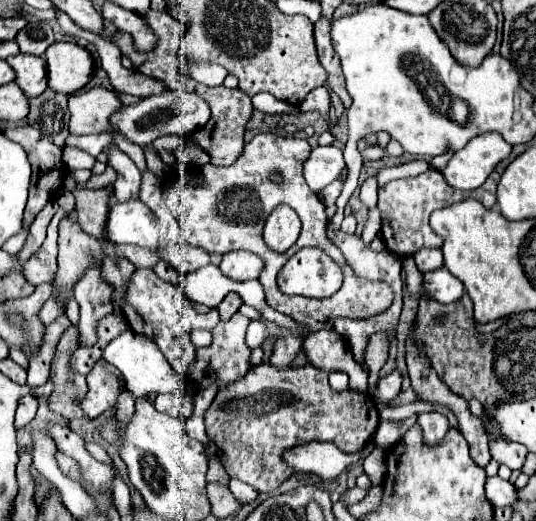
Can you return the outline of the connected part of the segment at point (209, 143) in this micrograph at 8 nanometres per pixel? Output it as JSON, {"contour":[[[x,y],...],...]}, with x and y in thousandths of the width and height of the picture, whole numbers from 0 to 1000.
{"contour":[[[334,144],[334,159],[338,159],[338,171],[368,179],[394,205],[394,228],[386,232],[382,251],[360,259],[360,267],[368,271],[368,278],[390,294],[397,317],[431,317],[431,313],[438,313],[442,301],[453,290],[453,251],[457,251],[457,236],[465,232],[468,209],[472,209],[468,205],[468,190],[453,175],[446,175],[446,171],[424,171],[416,163],[409,163],[409,167],[386,167],[386,163],[364,159],[360,152],[338,148],[338,144]]]}

